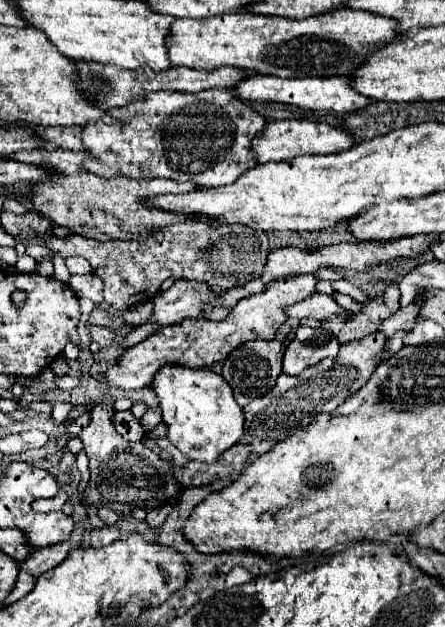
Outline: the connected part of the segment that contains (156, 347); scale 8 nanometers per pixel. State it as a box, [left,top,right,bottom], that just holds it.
[104,275,316,391]

